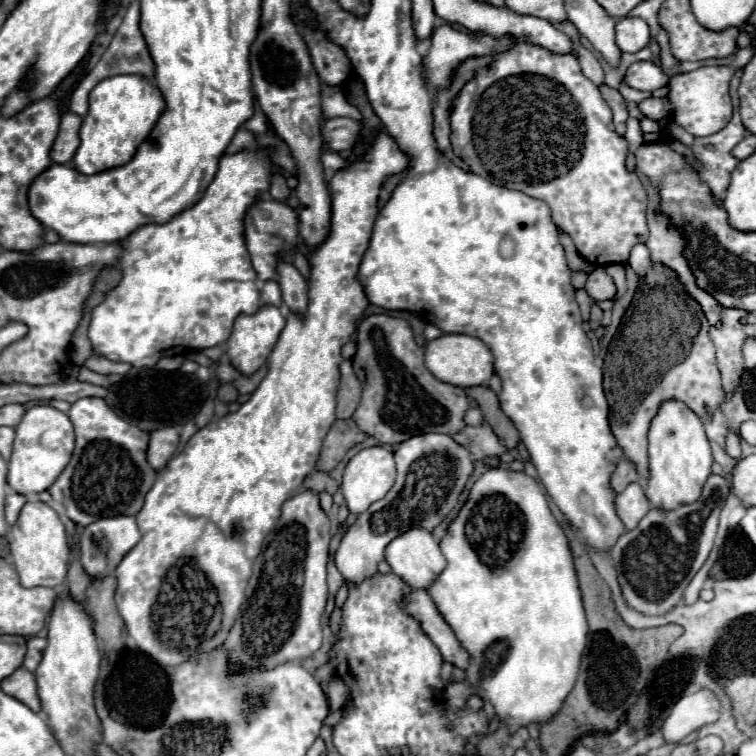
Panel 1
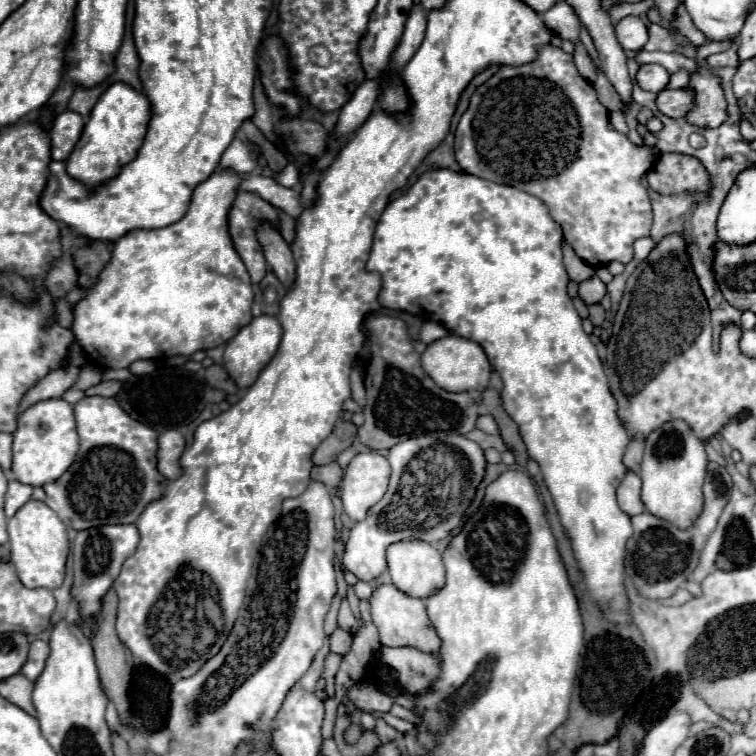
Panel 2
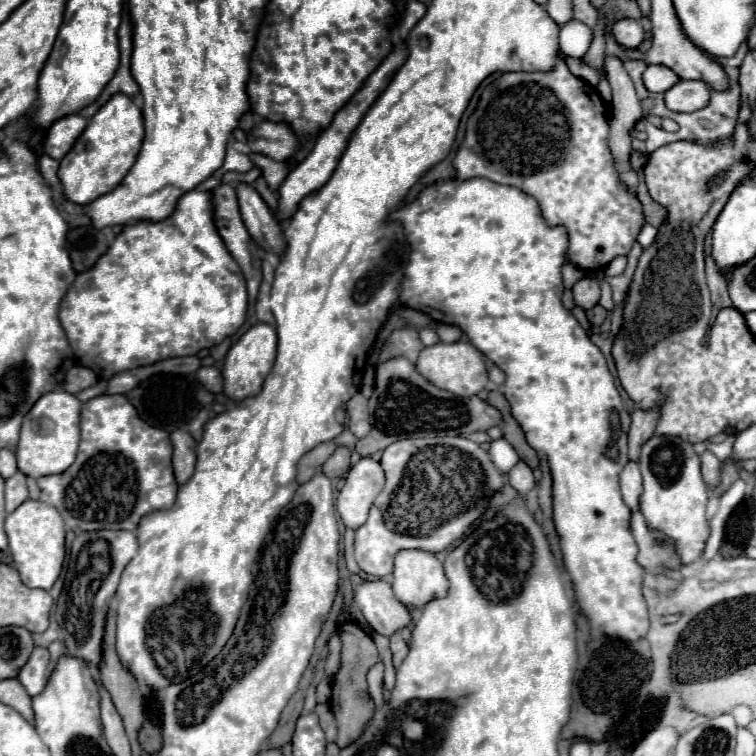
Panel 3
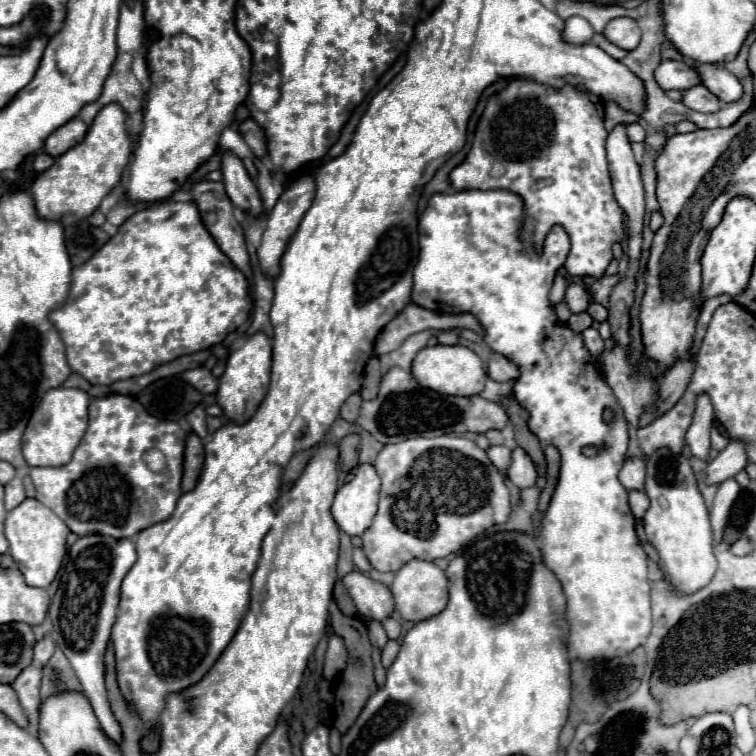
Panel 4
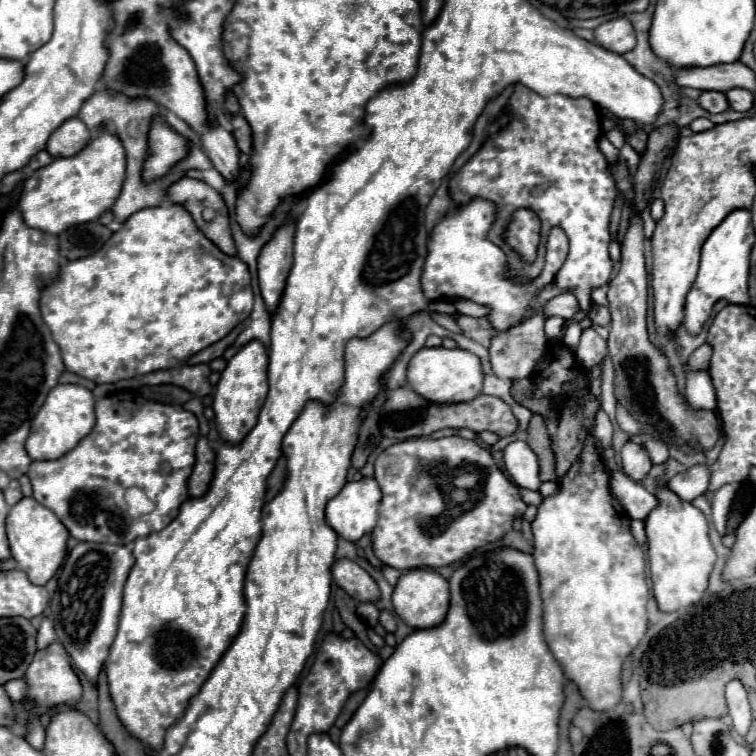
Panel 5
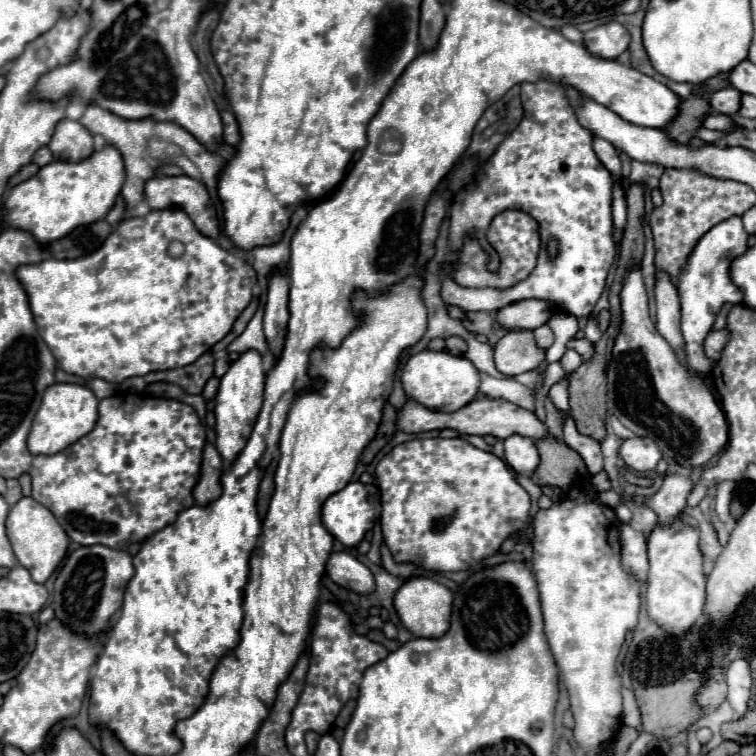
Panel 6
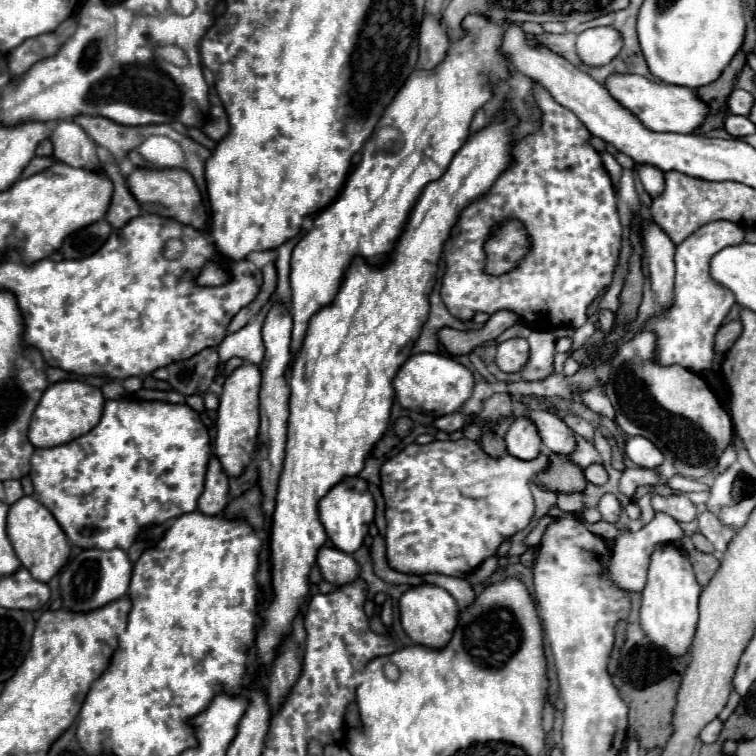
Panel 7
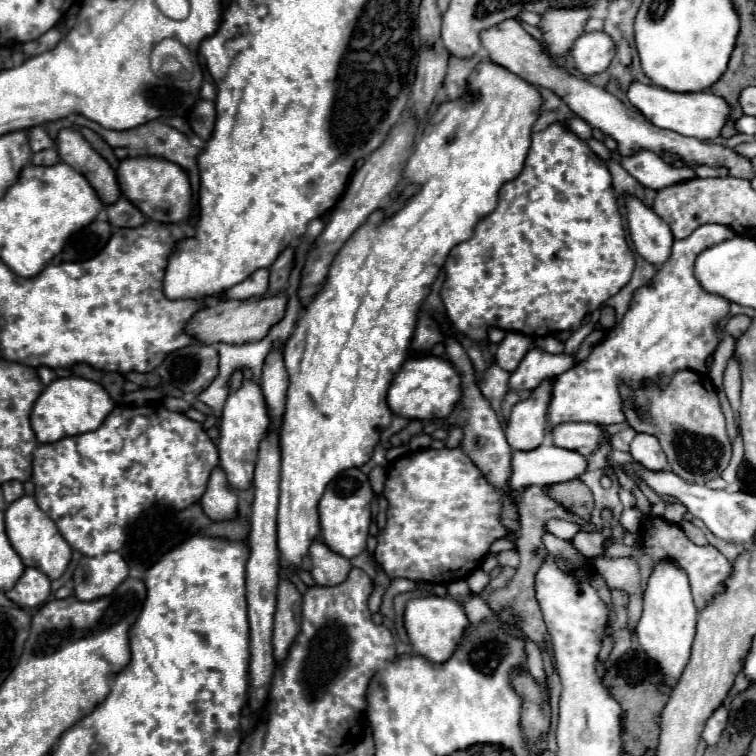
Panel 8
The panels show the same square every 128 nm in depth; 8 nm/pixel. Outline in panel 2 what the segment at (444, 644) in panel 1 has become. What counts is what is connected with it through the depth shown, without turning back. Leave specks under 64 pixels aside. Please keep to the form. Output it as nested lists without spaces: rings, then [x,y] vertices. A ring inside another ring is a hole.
[[[380,584],[370,596],[370,604],[372,604],[374,624],[380,632],[380,642],[384,646],[410,646],[426,654],[440,654],[442,640],[438,638],[434,626],[430,626],[430,618],[426,614],[426,602],[422,598],[408,596],[394,584]]]

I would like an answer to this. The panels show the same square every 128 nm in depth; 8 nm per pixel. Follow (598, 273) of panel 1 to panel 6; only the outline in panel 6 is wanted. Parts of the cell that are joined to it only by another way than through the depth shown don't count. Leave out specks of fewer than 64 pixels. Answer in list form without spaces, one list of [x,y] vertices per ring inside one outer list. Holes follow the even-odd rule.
[[[522,300],[516,304],[510,304],[498,312],[498,322],[504,328],[528,328],[534,330],[542,324],[546,324],[554,314],[556,306],[546,300]]]

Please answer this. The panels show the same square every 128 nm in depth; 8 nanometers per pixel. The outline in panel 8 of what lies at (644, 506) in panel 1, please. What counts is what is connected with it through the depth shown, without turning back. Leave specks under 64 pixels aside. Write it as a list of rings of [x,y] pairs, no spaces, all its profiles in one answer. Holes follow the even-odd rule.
[[[636,434],[636,438],[630,444],[630,454],[648,470],[664,470],[668,466],[658,440],[650,434]]]

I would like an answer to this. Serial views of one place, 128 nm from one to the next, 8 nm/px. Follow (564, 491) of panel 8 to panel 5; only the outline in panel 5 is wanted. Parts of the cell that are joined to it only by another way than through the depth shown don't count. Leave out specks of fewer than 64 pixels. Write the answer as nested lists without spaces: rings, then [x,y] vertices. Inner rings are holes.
[[[532,414],[532,420],[528,424],[526,434],[528,434],[526,442],[534,450],[534,454],[538,456],[538,462],[540,462],[540,480],[542,482],[544,480],[556,480],[554,454],[552,454],[552,448],[550,448],[550,436],[548,436],[544,418],[540,414]]]

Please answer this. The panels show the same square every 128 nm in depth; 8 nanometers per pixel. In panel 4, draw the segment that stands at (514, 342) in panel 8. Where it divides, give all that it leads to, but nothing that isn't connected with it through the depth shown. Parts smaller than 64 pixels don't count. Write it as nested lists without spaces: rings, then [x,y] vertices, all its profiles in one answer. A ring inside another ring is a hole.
[[[558,274],[558,276],[556,276],[556,280],[554,280],[554,286],[552,286],[552,290],[550,290],[550,300],[552,300],[552,304],[558,304],[558,302],[562,302],[562,300],[564,300],[566,288],[568,288],[566,278],[564,278],[562,274]],[[492,354],[490,356],[490,364],[488,364],[488,376],[496,382],[510,382],[518,376],[518,368],[506,360],[500,354]]]

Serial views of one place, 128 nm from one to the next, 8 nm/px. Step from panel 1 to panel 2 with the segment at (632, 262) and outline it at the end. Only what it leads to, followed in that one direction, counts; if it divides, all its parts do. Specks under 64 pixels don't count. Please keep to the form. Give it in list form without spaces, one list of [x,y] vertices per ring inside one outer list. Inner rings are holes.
[[[640,238],[640,240],[636,240],[634,242],[634,258],[638,262],[642,262],[650,254],[652,248],[654,248],[654,240],[652,238]]]

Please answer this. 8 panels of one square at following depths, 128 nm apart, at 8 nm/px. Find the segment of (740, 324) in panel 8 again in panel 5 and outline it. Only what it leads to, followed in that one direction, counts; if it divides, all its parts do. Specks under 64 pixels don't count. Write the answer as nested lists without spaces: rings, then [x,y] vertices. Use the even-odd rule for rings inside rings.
[[[702,344],[698,350],[694,350],[686,362],[686,368],[690,372],[700,372],[700,370],[706,370],[708,368],[708,362],[710,362],[710,354],[712,354],[712,348],[708,344]]]

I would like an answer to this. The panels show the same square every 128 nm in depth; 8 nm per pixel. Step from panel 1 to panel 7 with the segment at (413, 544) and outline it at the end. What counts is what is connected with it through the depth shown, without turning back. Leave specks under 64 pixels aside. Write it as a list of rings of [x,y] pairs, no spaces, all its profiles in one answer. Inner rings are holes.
[[[420,584],[412,586],[408,592],[402,594],[400,598],[400,618],[402,618],[402,628],[404,632],[422,646],[430,648],[442,648],[448,644],[452,638],[452,632],[458,622],[458,606],[456,600],[440,586],[434,584]]]

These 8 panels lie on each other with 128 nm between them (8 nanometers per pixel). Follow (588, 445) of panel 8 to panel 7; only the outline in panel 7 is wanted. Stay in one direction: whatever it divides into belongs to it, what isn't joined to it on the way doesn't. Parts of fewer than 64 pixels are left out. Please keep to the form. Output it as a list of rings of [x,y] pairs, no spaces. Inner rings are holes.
[[[526,410],[524,416],[536,426],[542,444],[556,454],[570,454],[574,448],[572,430],[554,414],[544,410]]]

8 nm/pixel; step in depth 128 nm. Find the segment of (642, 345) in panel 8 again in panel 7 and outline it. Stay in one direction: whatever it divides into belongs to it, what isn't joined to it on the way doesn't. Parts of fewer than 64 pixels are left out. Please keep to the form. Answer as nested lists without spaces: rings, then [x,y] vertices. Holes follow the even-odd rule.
[[[716,220],[702,226],[690,238],[676,246],[674,304],[644,326],[658,334],[660,364],[682,364],[692,372],[704,372],[712,368],[714,336],[730,306],[734,304],[734,294],[730,294],[730,290],[726,290],[724,286],[718,286],[718,282],[710,282],[710,270],[706,270],[706,266],[710,266],[710,258],[718,250],[726,246],[738,246],[738,242],[744,242],[742,226],[728,220]],[[598,386],[592,388],[590,392],[584,392],[582,398],[584,398],[584,404],[586,404],[592,412],[596,412],[596,414],[600,414],[600,416],[606,416],[606,418],[614,418],[614,408],[612,408],[610,400],[606,398],[606,394],[604,394]]]

